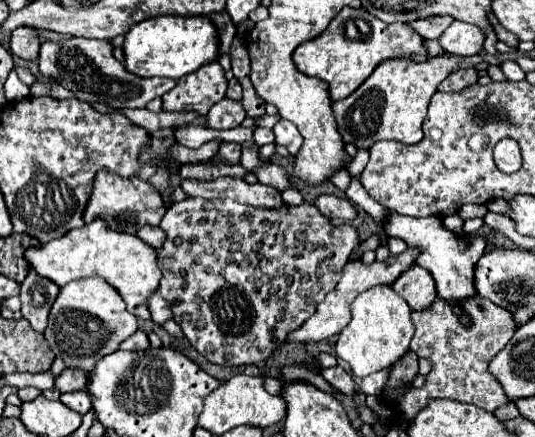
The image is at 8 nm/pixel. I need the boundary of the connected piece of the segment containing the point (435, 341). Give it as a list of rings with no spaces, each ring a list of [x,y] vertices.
[[[483,297],[467,299],[463,303],[463,311],[473,321],[469,329],[459,323],[453,309],[447,307],[447,303],[441,299],[437,299],[433,307],[427,311],[413,311],[411,321],[415,325],[415,335],[411,341],[411,351],[415,351],[419,357],[431,359],[433,369],[427,375],[427,381],[421,389],[409,389],[401,399],[403,409],[399,403],[399,411],[407,421],[411,421],[431,399],[451,399],[471,403],[485,411],[495,411],[497,407],[507,403],[501,385],[493,379],[487,367],[489,361],[511,341],[515,333],[513,315]]]

